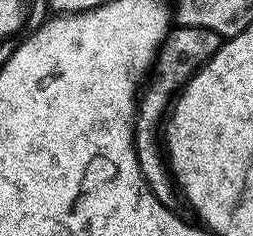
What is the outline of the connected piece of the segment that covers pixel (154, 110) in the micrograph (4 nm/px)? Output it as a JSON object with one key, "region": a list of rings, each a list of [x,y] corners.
{"region":[[[178,25],[171,28],[166,34],[164,43],[158,48],[158,54],[154,60],[154,67],[150,70],[144,88],[140,93],[140,100],[136,105],[136,124],[134,127],[134,150],[138,153],[140,171],[156,199],[167,207],[173,206],[176,198],[176,186],[173,176],[164,160],[163,154],[154,146],[154,132],[159,132],[164,118],[175,97],[182,91],[182,86],[190,80],[196,70],[211,57],[213,53],[222,45],[223,38],[217,33],[201,29],[200,27],[188,27]]]}

